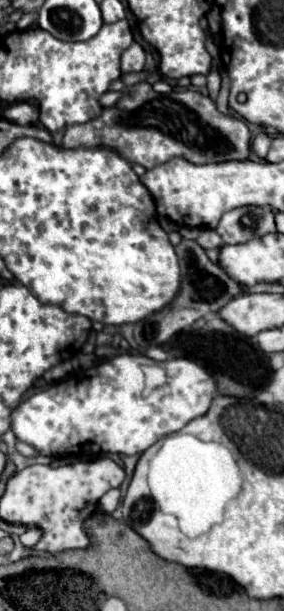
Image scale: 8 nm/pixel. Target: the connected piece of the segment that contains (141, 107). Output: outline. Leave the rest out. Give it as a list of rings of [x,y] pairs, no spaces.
[[[147,81],[137,83],[137,85],[129,87],[127,91],[129,91],[129,95],[121,103],[117,103],[117,107],[103,109],[101,117],[89,121],[89,123],[77,125],[77,127],[67,127],[65,135],[63,135],[63,149],[81,149],[81,147],[91,149],[97,145],[107,145],[107,147],[121,151],[121,155],[127,161],[139,163],[145,169],[153,169],[153,167],[163,165],[175,157],[181,157],[181,159],[195,163],[195,165],[225,163],[225,161],[247,161],[249,159],[251,135],[249,135],[245,121],[219,113],[215,103],[209,97],[201,95],[199,91],[175,89],[169,95],[161,95],[161,93],[155,93]]]

